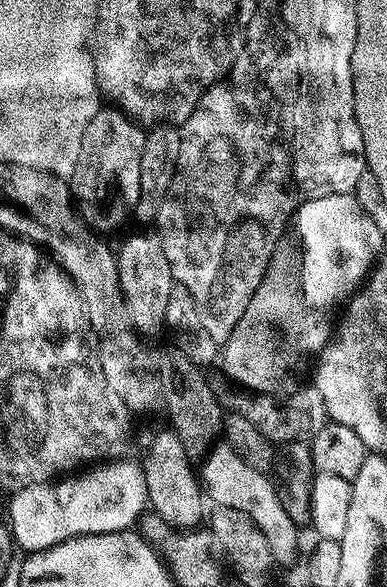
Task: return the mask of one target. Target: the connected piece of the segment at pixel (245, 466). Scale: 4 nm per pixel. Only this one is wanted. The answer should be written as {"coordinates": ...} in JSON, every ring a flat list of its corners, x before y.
{"coordinates":[[219,444,210,451,206,460,202,463,201,482,205,487,208,499,212,498,215,506,232,506,241,512,245,512,261,528,262,535,269,542,269,552,276,563,283,566,291,566,295,557,299,554,300,527,289,520,285,508,281,508,279,492,275,488,274,481,264,471,253,468,248,464,232,446]]}

